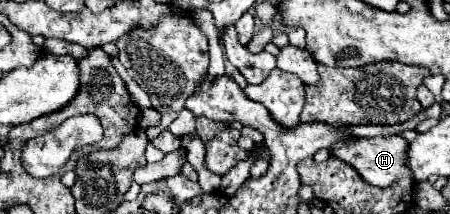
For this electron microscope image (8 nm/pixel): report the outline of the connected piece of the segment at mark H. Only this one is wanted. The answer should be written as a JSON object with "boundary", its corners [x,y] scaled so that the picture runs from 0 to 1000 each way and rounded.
{"boundary":[[[876,631],[876,640],[800,640],[800,650],[782,659],[782,678],[747,678],[747,696],[738,696],[738,724],[778,762],[791,799],[800,799],[804,836],[818,846],[822,864],[867,874],[889,827],[911,827],[924,855],[916,799],[907,790],[907,659],[889,631]]]}

